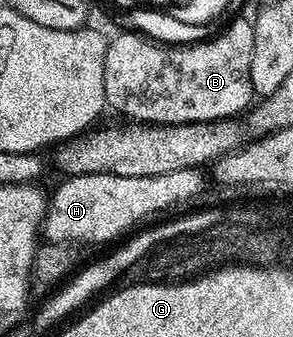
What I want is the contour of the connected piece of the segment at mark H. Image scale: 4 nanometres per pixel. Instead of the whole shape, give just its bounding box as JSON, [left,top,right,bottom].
[42,168,205,244]

